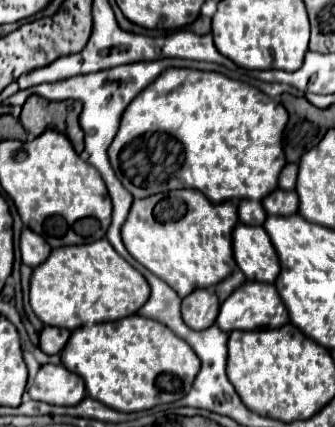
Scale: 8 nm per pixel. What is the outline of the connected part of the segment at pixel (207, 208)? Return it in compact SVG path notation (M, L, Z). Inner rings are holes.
M172 190L134 200L128 220L122 226L122 240L142 266L174 288L180 298L186 298L198 288L220 284L236 268L234 254L230 254L230 230L236 224L236 204L214 204L198 190Z

